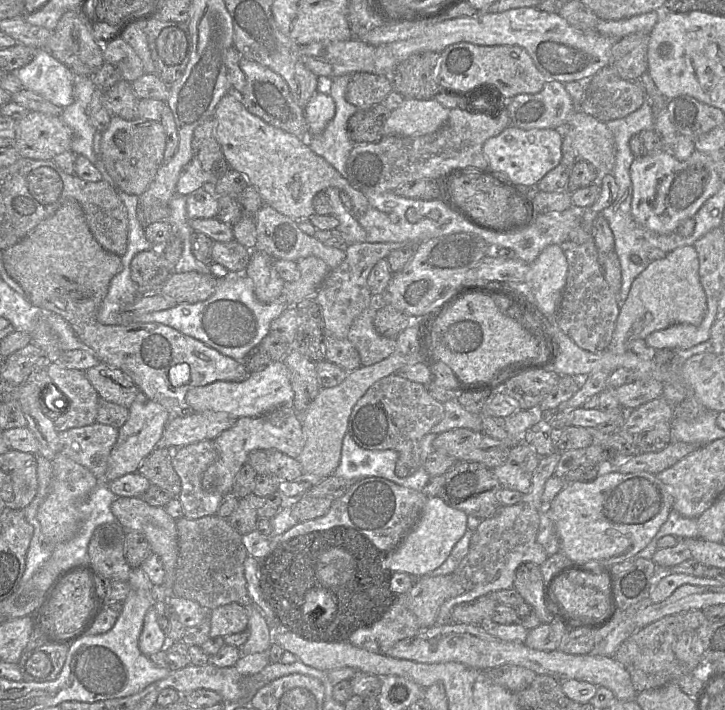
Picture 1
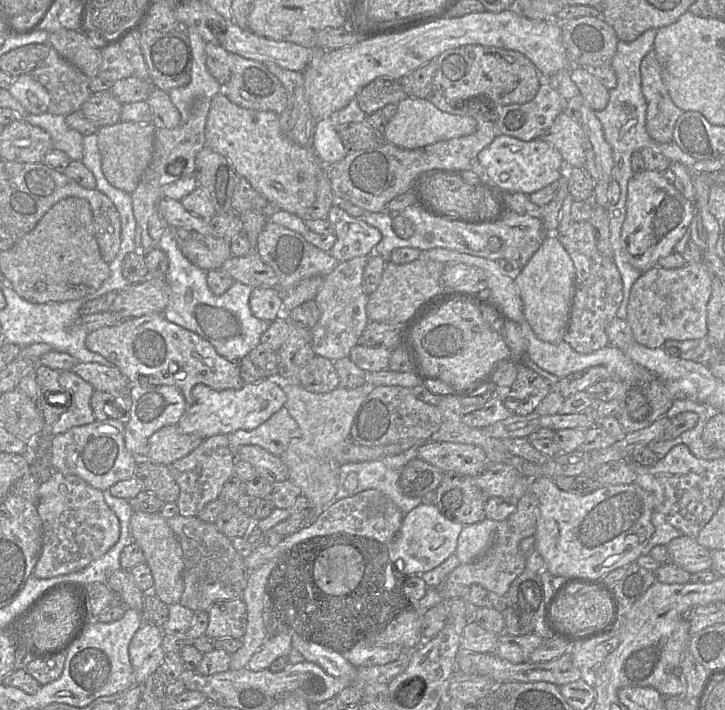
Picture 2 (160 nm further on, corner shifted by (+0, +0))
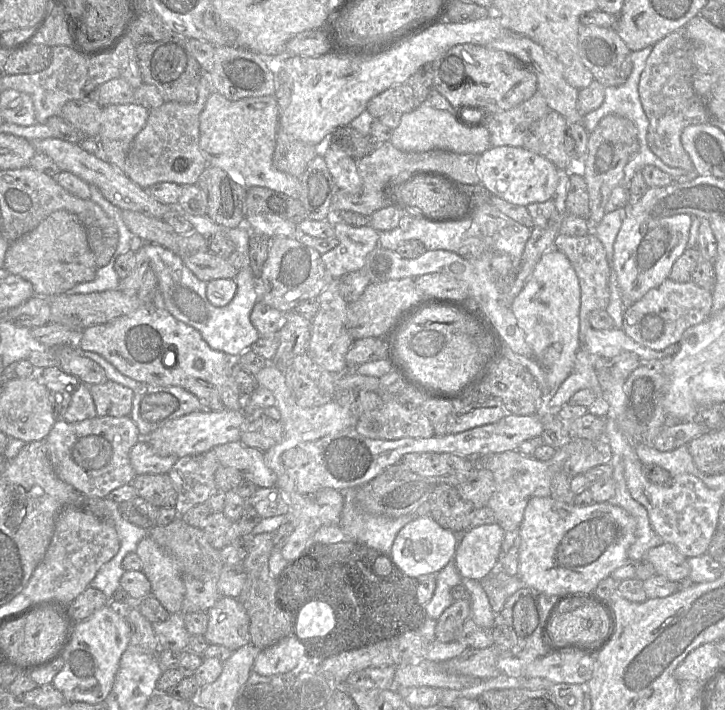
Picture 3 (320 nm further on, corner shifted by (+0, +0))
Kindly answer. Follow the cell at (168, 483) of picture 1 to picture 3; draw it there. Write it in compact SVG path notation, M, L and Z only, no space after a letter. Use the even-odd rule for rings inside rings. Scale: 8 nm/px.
M168 474L136 475L132 485L137 496L160 509L176 505L177 492Z

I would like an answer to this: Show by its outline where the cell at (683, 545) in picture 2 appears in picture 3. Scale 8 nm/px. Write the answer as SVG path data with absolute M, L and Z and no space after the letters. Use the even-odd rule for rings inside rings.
M669 543L649 549L644 560L653 565L656 574L664 576L672 582L679 582L687 578L690 573L688 558Z

